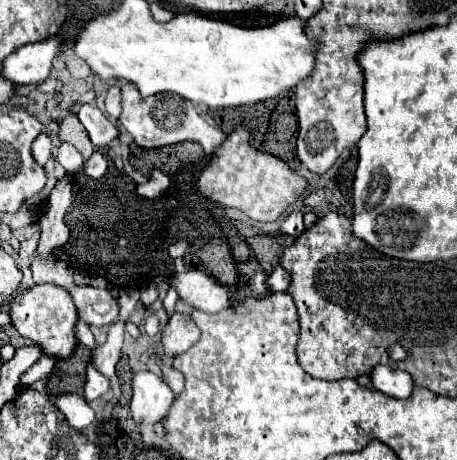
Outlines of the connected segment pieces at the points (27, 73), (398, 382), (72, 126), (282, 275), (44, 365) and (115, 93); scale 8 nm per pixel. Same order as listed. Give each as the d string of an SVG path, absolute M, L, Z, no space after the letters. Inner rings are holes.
M55 35L45 41L19 47L3 61L1 75L15 85L43 83L49 75L53 57L61 51L61 45L63 45L63 37Z
M375 367L371 373L371 383L377 391L395 397L395 399L407 399L413 393L413 377L407 371L393 369L393 367Z
M69 113L63 121L61 121L61 129L59 129L59 137L65 143L71 143L73 147L77 147L83 155L83 159L89 159L93 153L93 145L91 139L85 131L85 127L81 125L81 121L77 119L75 113Z
M277 267L277 269L269 275L269 279L267 279L267 285L269 285L271 291L287 291L289 283L291 283L291 275L289 275L283 267Z
M41 355L41 359L31 365L31 369L27 369L23 375L21 375L21 383L23 385L33 385L35 381L41 381L45 377L51 375L53 371L53 365L55 365L55 359L49 357L49 355Z
M115 85L111 86L107 92L105 100L105 112L114 118L119 118L122 111L122 95L120 89L115 89Z

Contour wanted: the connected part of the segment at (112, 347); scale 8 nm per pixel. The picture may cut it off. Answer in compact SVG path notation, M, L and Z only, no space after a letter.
M107 339L105 347L95 347L93 349L93 361L95 361L97 369L107 377L115 375L115 367L117 367L119 353L121 353L119 347L121 347L121 343L117 343L115 339Z

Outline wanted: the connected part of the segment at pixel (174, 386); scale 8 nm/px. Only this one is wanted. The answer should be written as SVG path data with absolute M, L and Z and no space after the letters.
M165 367L165 371L163 371L163 379L165 379L165 383L171 387L171 391L173 391L175 395L179 395L179 393L183 391L183 383L185 383L185 379L183 379L183 375L181 375L177 369L173 369L173 367Z

